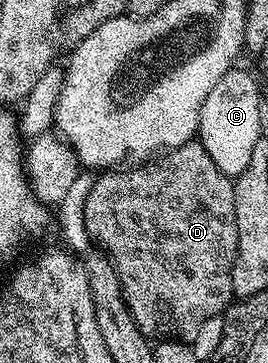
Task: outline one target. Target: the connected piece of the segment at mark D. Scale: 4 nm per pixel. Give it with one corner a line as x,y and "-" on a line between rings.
197,139
136,167
102,172
94,180
83,207
85,229
106,249
102,250
117,272
125,305
142,333
157,339
188,338
207,319
222,316
234,300
233,264
239,243
234,184
234,178
215,167

